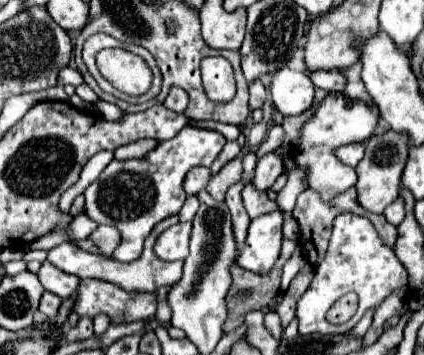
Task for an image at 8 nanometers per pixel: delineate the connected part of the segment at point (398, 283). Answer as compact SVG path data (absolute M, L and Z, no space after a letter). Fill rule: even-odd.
M340 214L334 220L328 254L322 260L322 264L316 266L316 272L308 290L302 294L297 303L298 332L300 336L310 336L310 334L328 336L328 334L340 334L346 330L352 330L368 308L376 308L390 292L402 290L406 286L408 286L406 270L402 268L396 254L380 242L378 232L370 224L370 220L358 214ZM342 292L358 294L360 304L358 304L358 312L346 324L338 326L326 320L326 313L338 300L338 296L342 296Z

